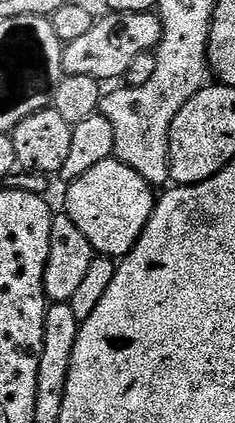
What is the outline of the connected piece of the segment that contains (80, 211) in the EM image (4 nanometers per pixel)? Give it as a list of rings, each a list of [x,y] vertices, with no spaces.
[[[114,156],[102,160],[102,164],[94,164],[90,172],[67,183],[66,190],[68,195],[64,198],[63,213],[78,224],[78,232],[90,240],[97,255],[113,260],[124,258],[132,251],[158,201],[154,187],[142,180],[134,168],[122,164]]]

